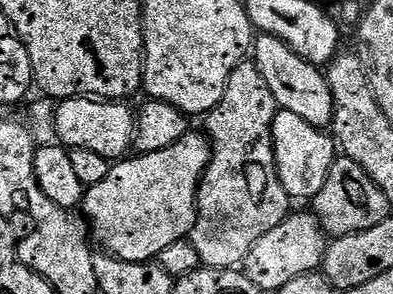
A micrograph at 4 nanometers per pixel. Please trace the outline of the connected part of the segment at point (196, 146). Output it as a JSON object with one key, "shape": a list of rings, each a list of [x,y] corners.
{"shape":[[[204,134],[184,135],[171,149],[159,149],[159,153],[138,154],[137,159],[126,157],[114,162],[107,177],[99,185],[88,188],[83,200],[83,215],[92,238],[102,243],[104,250],[117,259],[132,263],[156,260],[175,241],[186,238],[197,220],[197,190],[209,165],[211,148]]]}

